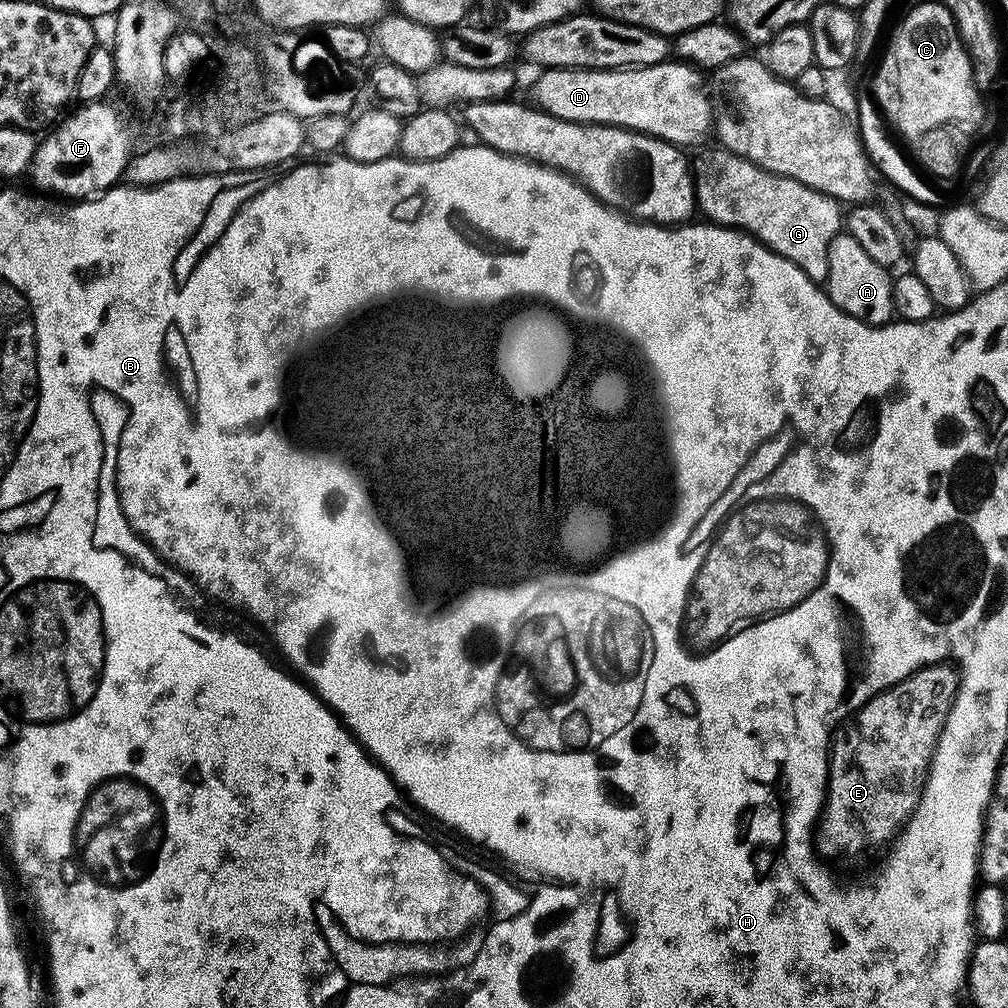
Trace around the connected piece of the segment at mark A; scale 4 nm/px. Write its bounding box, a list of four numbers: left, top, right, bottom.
[823,230,896,324]

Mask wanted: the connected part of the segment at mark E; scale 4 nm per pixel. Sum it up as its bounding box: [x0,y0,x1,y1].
[814,662,960,858]

